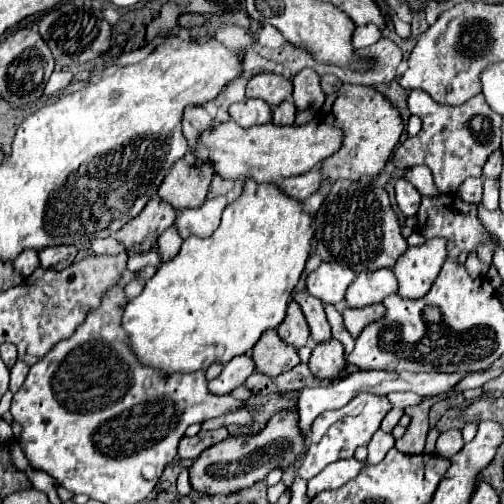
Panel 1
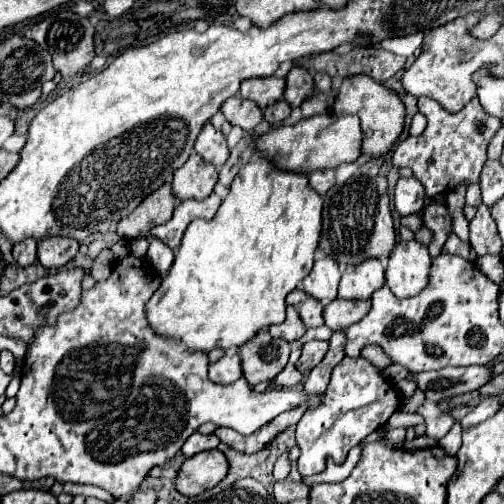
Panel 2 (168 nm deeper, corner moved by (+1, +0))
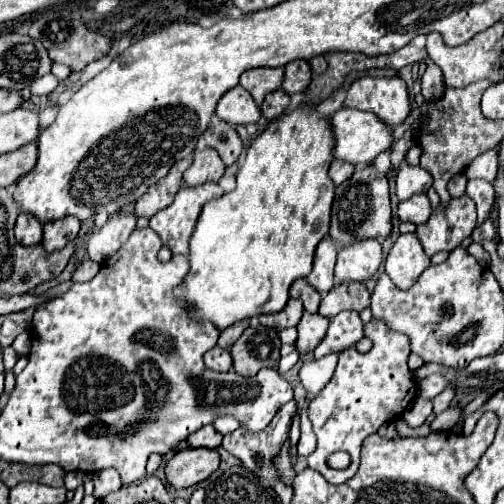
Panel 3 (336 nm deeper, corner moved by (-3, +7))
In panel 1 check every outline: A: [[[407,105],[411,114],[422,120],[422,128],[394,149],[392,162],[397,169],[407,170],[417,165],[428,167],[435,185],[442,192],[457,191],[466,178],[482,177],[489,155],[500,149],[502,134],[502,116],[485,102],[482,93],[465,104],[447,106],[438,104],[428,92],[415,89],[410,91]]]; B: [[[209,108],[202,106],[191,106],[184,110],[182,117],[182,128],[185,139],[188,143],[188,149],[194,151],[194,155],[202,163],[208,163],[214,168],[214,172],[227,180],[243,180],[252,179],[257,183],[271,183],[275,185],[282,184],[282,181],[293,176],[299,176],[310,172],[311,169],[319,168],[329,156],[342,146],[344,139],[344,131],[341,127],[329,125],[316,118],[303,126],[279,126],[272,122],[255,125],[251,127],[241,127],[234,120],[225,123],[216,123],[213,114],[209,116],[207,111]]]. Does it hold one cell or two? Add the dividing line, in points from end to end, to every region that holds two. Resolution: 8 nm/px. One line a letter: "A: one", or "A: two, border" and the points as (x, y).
A: one
B: two, border (216, 124), (206, 129), (197, 138), (193, 149)

